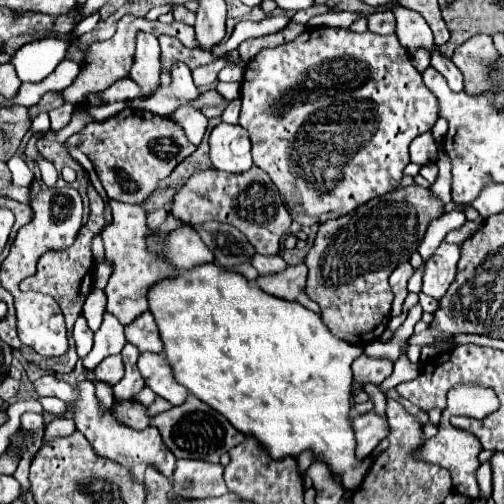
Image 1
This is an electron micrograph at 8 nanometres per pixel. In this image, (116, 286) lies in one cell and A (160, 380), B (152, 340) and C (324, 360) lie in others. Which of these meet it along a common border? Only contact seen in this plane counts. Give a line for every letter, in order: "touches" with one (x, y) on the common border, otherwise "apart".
A: apart
B: touches (136, 316)
C: touches (151, 286)

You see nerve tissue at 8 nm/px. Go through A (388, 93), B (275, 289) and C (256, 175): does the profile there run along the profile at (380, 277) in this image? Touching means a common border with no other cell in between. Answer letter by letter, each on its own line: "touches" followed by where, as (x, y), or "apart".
A: touches (358, 206)
B: touches (305, 291)
C: apart

